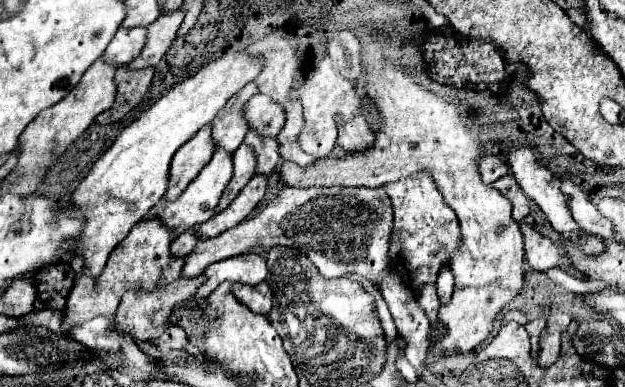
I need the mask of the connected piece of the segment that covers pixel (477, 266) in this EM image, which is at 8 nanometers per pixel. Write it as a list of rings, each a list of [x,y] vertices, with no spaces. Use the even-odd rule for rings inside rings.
[[[371,33],[371,35],[359,35],[361,39],[361,59],[367,69],[367,93],[373,97],[373,101],[379,105],[379,111],[383,115],[383,125],[375,135],[375,145],[367,151],[355,153],[355,155],[345,155],[339,159],[317,159],[315,163],[301,167],[293,161],[283,161],[281,163],[281,181],[287,187],[331,187],[331,185],[365,185],[365,187],[379,187],[391,181],[399,181],[403,177],[415,175],[419,171],[429,171],[437,189],[445,197],[445,203],[457,213],[459,223],[461,223],[461,235],[463,243],[459,251],[451,257],[451,271],[455,275],[455,293],[449,305],[443,305],[439,309],[439,321],[445,327],[445,335],[441,341],[433,343],[429,347],[429,355],[425,363],[433,363],[441,359],[443,351],[453,351],[459,349],[461,353],[473,351],[477,345],[481,345],[493,331],[493,321],[495,317],[503,311],[507,303],[515,299],[519,289],[525,283],[525,269],[523,269],[523,237],[519,231],[519,225],[511,217],[511,203],[499,195],[491,185],[483,185],[479,179],[479,171],[475,165],[475,159],[481,153],[481,145],[473,139],[469,129],[459,119],[457,109],[437,97],[433,91],[427,91],[421,87],[413,77],[407,75],[407,71],[393,67],[387,59],[383,59],[383,45],[385,45],[385,35],[383,33]],[[505,225],[505,231],[497,231],[497,227]]]

